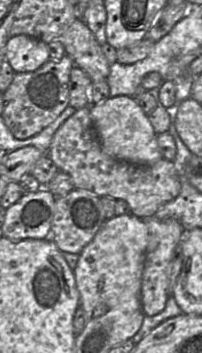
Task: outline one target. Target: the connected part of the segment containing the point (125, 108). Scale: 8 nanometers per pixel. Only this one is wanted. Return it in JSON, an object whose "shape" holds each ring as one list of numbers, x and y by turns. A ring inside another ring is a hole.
{"shape":[[132,96,110,97,90,106,90,115,101,148,109,157,135,165,151,165,163,156,157,143,157,134,147,114]]}

